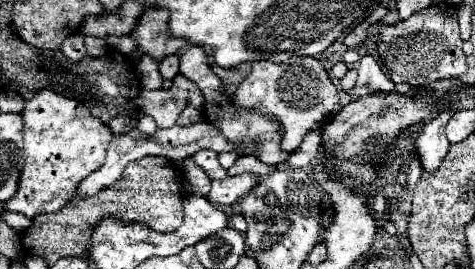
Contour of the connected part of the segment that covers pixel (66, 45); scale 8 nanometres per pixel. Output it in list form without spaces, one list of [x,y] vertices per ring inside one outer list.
[[[83,33],[69,35],[69,37],[63,41],[63,45],[61,45],[63,55],[65,55],[67,59],[71,59],[71,61],[81,61],[81,59],[85,57],[85,53],[87,53],[83,41],[85,41],[85,35],[83,35]]]

